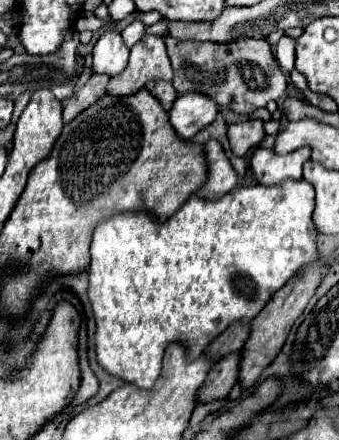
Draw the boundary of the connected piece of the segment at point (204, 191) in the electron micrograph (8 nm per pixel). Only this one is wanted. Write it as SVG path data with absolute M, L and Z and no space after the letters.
M209 140L203 148L207 160L207 180L195 194L207 200L215 200L237 186L237 174L217 140Z

